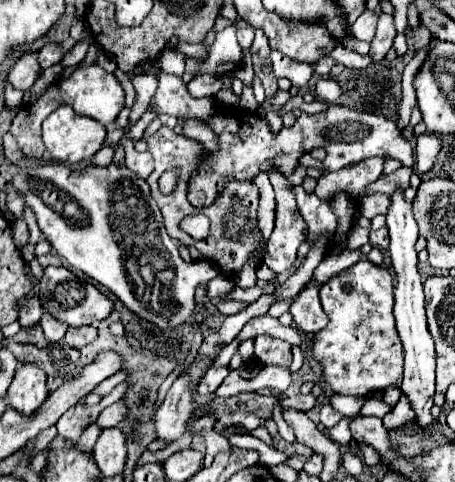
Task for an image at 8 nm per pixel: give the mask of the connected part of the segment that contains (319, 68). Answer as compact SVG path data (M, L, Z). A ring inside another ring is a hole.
M325 56L325 58L317 60L317 64L311 64L311 68L313 68L313 72L315 72L317 76L329 76L331 66L335 66L335 64L337 64L337 62L335 62L331 56Z

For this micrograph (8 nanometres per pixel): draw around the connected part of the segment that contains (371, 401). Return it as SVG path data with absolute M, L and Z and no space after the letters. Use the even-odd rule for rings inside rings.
M375 397L367 398L361 408L360 415L383 418L386 414L391 412L393 408L393 406L386 404L381 399Z

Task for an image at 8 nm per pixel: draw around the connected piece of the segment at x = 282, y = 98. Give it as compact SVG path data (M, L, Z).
M277 90L277 94L273 94L271 98L265 98L265 102L259 106L261 112L265 114L265 118L271 126L273 133L279 132L283 128L283 122L281 116L279 116L279 110L289 102L291 94L289 92L283 92L283 90Z

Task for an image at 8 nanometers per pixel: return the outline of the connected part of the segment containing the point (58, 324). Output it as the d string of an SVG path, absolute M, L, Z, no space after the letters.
M49 312L43 314L41 318L41 326L43 326L43 332L45 332L45 338L49 342L57 342L57 340L63 340L65 332L67 332L67 324L63 320L55 320Z

